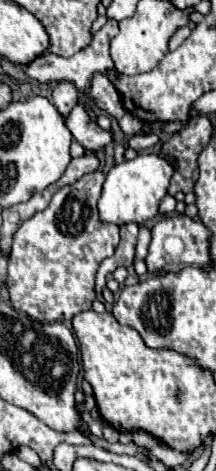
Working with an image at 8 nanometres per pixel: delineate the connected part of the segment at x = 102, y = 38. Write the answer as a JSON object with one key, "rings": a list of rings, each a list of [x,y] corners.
{"rings":[[[109,19],[107,23],[93,35],[92,42],[87,49],[81,49],[79,53],[75,53],[73,57],[59,57],[59,55],[53,55],[53,53],[43,53],[39,57],[35,57],[31,63],[27,63],[23,67],[25,75],[39,81],[39,83],[49,83],[49,81],[61,81],[61,79],[67,79],[71,83],[77,85],[79,91],[89,91],[91,87],[91,77],[95,71],[99,71],[105,74],[107,69],[113,67],[113,61],[110,57],[110,41],[111,37],[117,35],[117,21],[115,19]]]}

